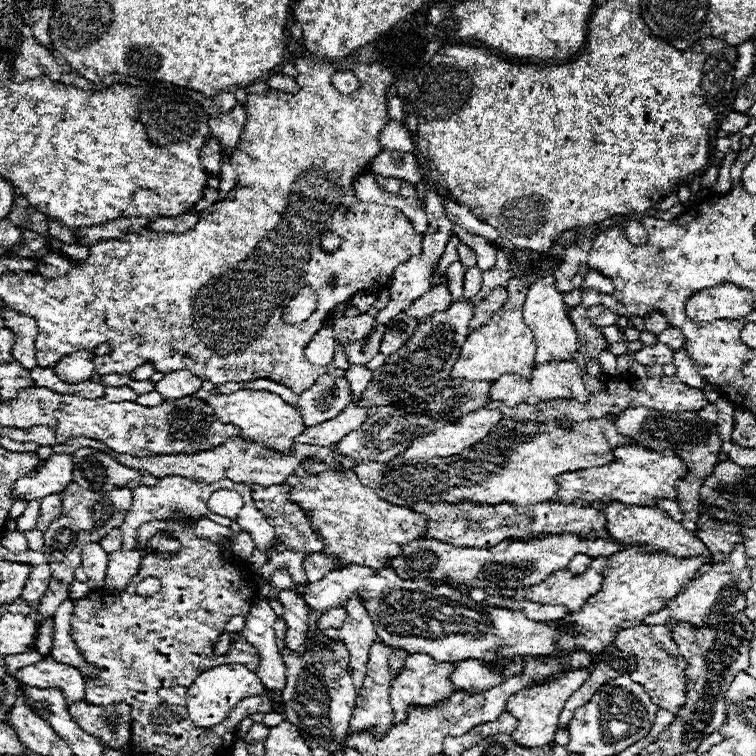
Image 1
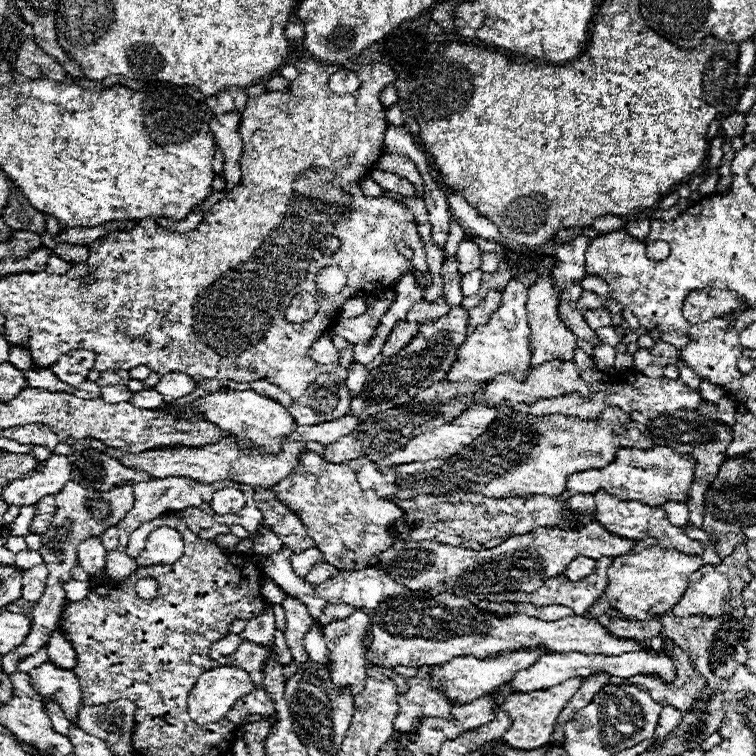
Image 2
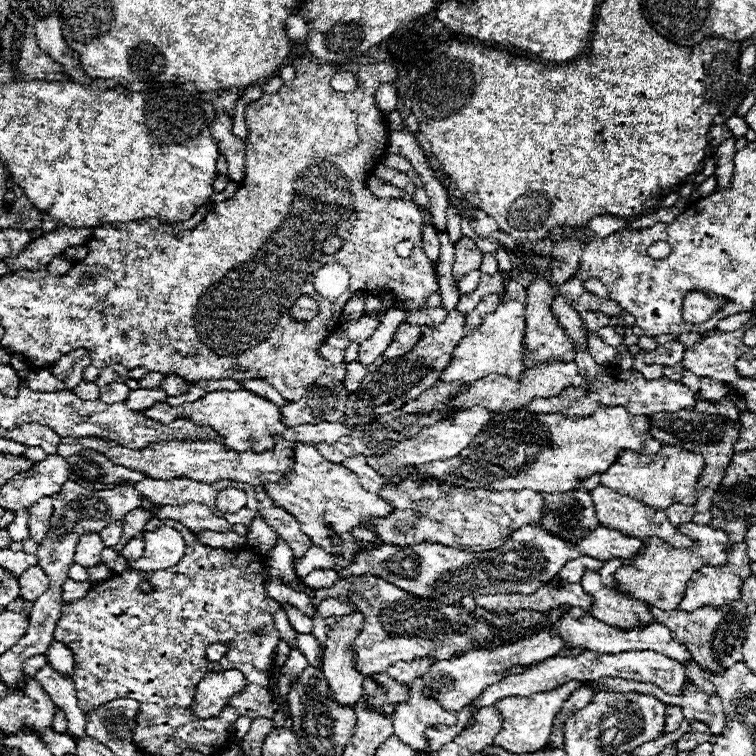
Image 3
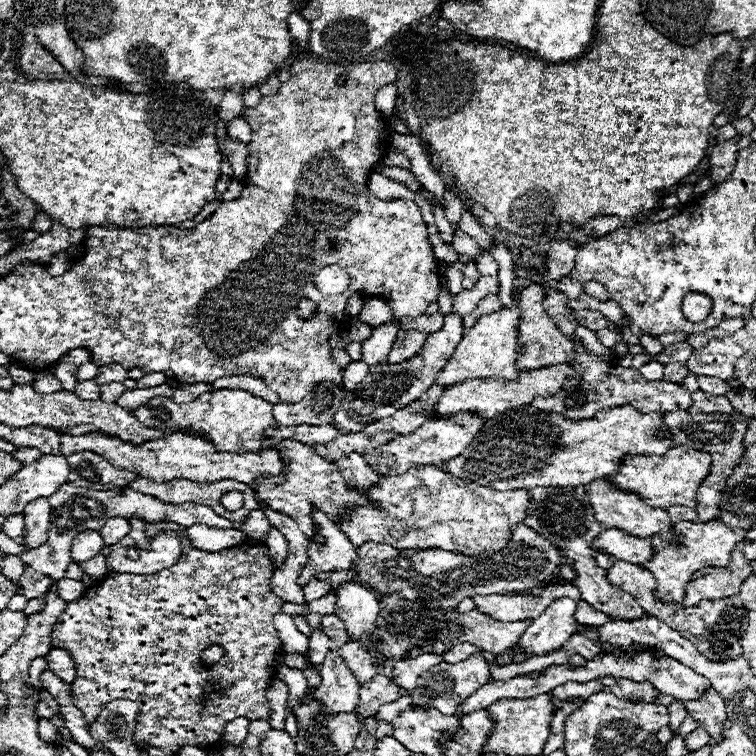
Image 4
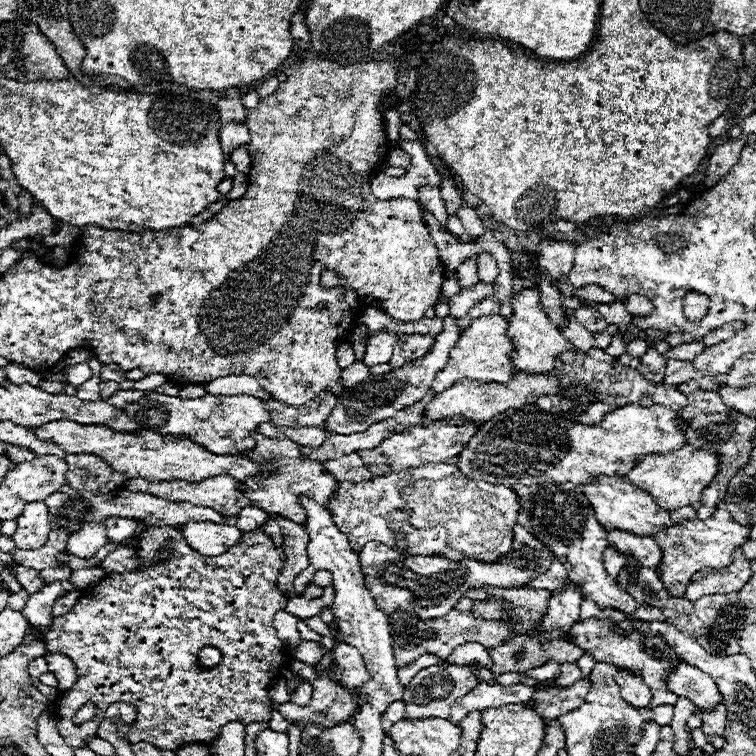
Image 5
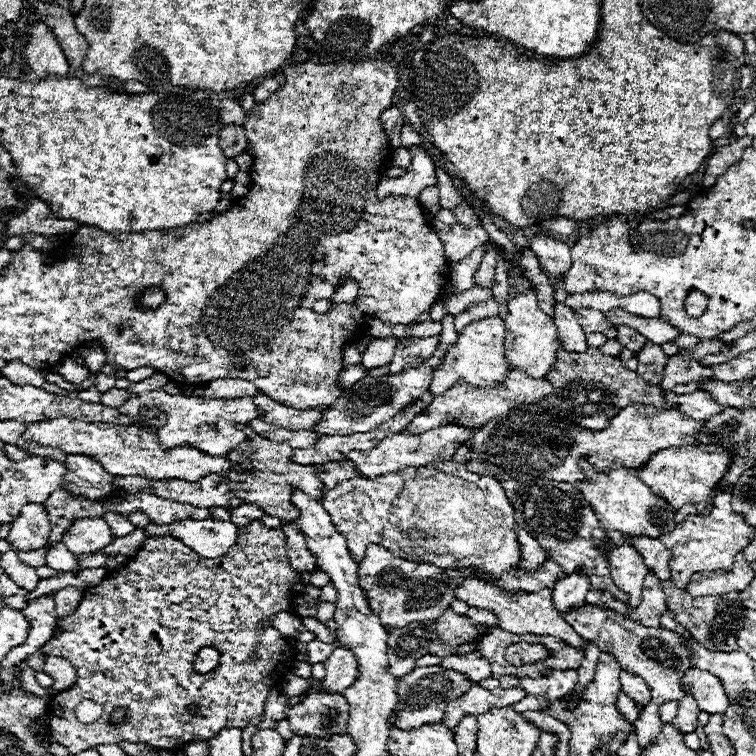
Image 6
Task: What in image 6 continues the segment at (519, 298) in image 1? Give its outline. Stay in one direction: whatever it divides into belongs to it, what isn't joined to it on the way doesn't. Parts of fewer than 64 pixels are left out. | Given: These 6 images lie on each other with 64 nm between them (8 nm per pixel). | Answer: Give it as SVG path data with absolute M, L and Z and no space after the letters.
M498 316L476 320L468 328L464 328L464 332L458 334L458 340L448 348L440 368L436 366L436 370L432 372L432 384L430 384L428 392L434 396L442 394L460 380L464 380L472 386L488 386L488 384L502 382L510 368L502 354L504 352L504 332L506 332L504 320Z

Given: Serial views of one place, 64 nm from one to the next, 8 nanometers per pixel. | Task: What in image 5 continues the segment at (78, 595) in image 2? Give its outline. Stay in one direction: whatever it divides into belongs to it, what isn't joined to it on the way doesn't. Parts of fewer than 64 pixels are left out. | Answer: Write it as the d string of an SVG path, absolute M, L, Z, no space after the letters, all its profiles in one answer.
M56 580L56 582L46 584L44 590L36 592L36 596L30 596L26 606L22 608L30 626L34 626L40 634L48 634L53 621L52 606L54 606L56 598L62 592L68 592L72 588L76 588L76 586L72 586L68 580Z

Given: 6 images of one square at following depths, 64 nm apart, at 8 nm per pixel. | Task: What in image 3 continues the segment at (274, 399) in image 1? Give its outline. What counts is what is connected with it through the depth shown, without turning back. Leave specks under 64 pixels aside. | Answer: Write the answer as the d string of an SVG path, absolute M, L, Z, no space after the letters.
M248 390L208 392L204 398L200 398L196 402L186 402L182 406L170 406L168 402L156 402L152 408L142 410L142 414L160 424L170 424L178 418L188 418L196 426L210 426L212 430L218 432L218 438L224 444L224 448L236 450L236 452L244 452L244 442L250 444L252 452L270 450L270 448L274 448L272 436L286 430L286 426L280 420L278 406Z

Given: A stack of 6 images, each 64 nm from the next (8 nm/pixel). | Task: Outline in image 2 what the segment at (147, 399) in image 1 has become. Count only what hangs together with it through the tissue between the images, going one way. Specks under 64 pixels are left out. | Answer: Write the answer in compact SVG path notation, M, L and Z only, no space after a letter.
M142 390L142 392L134 392L134 394L132 394L130 404L138 406L138 408L154 410L154 408L158 408L158 406L164 404L164 398L162 398L162 394L156 392L156 390Z

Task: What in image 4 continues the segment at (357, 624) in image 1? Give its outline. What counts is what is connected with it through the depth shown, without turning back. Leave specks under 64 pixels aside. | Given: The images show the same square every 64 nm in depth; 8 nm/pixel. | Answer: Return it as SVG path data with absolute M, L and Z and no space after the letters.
M324 626L324 632L329 638L329 651L320 666L322 684L316 688L316 700L322 704L326 714L340 714L340 712L354 712L358 704L358 690L356 678L348 672L344 660L338 656L342 644L348 642L348 634L340 626Z

